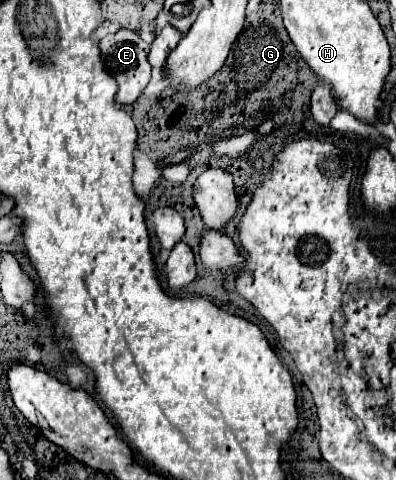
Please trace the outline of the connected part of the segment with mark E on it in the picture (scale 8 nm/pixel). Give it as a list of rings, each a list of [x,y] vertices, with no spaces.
[[[121,29],[115,35],[107,35],[99,41],[101,47],[101,55],[105,61],[105,69],[117,79],[119,83],[119,91],[117,91],[117,103],[127,105],[137,101],[137,97],[141,95],[141,91],[145,89],[145,85],[151,79],[151,65],[147,63],[147,53],[149,53],[149,43],[145,43],[135,31],[131,29]]]

